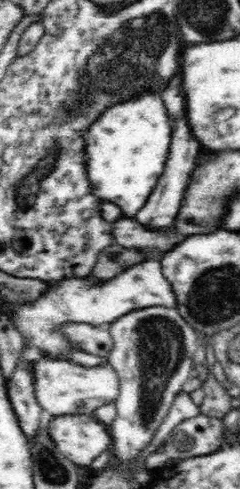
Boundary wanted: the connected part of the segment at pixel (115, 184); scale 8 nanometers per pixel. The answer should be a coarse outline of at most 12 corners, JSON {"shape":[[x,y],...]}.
{"shape":[[155,91],[86,133],[94,193],[133,218],[163,175],[172,125]]}

